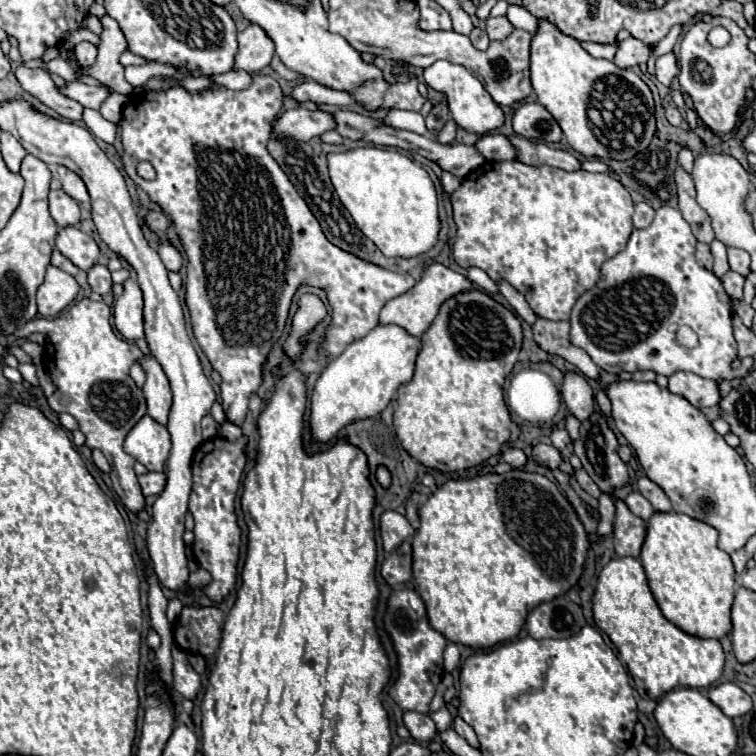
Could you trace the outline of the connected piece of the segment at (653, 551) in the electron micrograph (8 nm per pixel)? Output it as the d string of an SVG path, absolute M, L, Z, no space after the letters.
M655 512L647 522L647 536L641 548L641 562L645 558L645 574L649 588L663 612L663 616L677 628L691 636L715 638L731 634L731 604L735 596L735 568L727 552L717 548L717 530L701 520L689 518L687 514Z

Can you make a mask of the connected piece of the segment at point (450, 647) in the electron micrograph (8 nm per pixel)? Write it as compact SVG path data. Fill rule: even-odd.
M449 642L443 656L445 656L445 672L453 672L457 668L457 664L459 664L459 648L457 648L457 644Z

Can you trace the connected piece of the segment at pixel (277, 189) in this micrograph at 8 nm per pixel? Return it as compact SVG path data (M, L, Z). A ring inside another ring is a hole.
M253 76L253 84L247 88L247 90L241 90L241 92L235 92L235 90L229 90L229 88L215 88L215 90L209 90L209 92L203 92L203 94L189 94L185 92L183 88L171 88L171 90L165 90L165 96L157 94L157 92L147 92L145 94L145 102L127 102L125 108L123 108L123 116L121 116L121 138L123 138L123 164L125 164L125 170L127 174L135 180L137 186L141 186L163 210L165 214L171 218L177 234L181 236L181 242L183 242L183 248L187 252L187 258L189 258L189 264L187 264L187 292L185 292L185 302L187 302L187 308L189 308L189 314L191 314L191 324L193 324L193 334L197 338L197 342L201 344L203 352L207 354L211 366L221 374L223 382L221 382L221 400L223 400L223 410L225 410L225 418L237 426L243 424L245 420L245 414L247 414L247 402L249 402L249 396L253 392L257 392L257 388L261 386L261 368L263 368L263 362L271 350L271 346L279 340L279 336L283 334L283 328L285 328L285 320L287 320L287 312L289 312L289 306L291 306L291 298L295 294L295 290L307 280L309 284L313 286L321 286L327 290L327 298L333 306L333 320L331 320L331 328L327 330L327 340L325 340L325 348L323 348L323 354L327 354L329 358L335 358L339 356L353 340L359 340L361 336L365 336L367 332L371 332L375 326L379 326L379 312L381 308L385 306L385 302L389 302L391 298L395 296L401 296L405 294L407 290L411 290L415 286L415 280L413 276L409 274L395 274L391 270L385 270L385 268L379 268L375 264L369 264L369 262L363 262L361 258L349 254L349 252L343 252L341 248L333 246L321 232L321 226L317 222L317 218L311 214L309 206L305 204L305 200L297 194L297 190L293 188L293 184L289 182L289 178L285 176L285 172L281 170L281 166L271 158L271 154L267 152L267 142L271 138L271 124L273 124L273 118L277 118L277 112L281 110L281 100L283 100L283 92L277 84L275 78L271 76ZM139 162L151 162L155 172L157 172L157 178L155 180L143 180L139 174L137 174L137 164Z

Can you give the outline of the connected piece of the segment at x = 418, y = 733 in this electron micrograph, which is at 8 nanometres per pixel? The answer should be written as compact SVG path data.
M405 712L405 726L409 728L411 736L417 740L417 742L429 742L435 734L437 734L437 728L435 728L435 722L427 716L427 714L419 714L419 712Z

